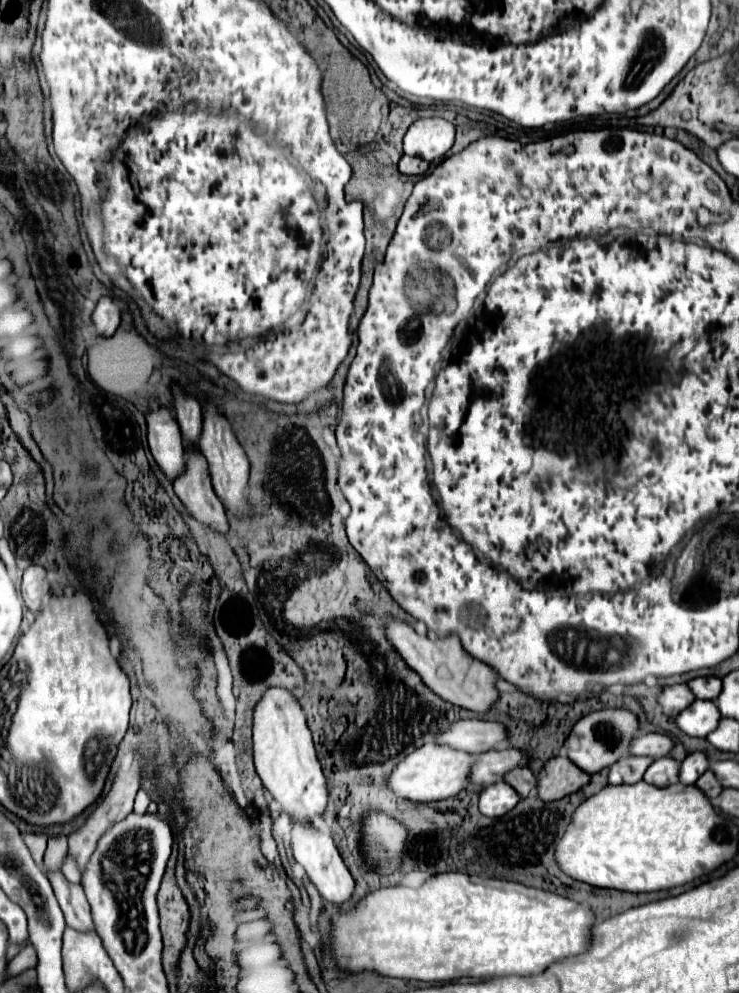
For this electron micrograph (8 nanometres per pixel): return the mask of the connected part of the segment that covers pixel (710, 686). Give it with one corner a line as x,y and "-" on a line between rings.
709,676
709,678
695,678
695,680
691,680
689,688
701,700
715,700
721,694
723,684
721,684
721,680
717,676

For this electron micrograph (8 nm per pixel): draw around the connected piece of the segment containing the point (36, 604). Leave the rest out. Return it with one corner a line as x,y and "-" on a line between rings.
29,566
23,574
23,584
21,584
21,594
31,612
39,612
43,598
49,594
49,582
45,578
45,568
43,566

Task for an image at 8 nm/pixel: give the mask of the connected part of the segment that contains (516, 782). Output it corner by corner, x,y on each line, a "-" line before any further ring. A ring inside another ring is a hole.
515,768
509,774
505,774
505,782
511,784
521,798
527,798
527,794
537,786
537,778
529,768

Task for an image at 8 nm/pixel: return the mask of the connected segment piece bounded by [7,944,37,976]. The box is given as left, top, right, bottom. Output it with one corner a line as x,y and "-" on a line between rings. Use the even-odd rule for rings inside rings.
29,944
29,946
25,946
25,948
9,962
9,968
7,968
7,970
9,970
11,976
17,976
17,974
33,968
33,966
35,966
35,960
37,960
35,948

